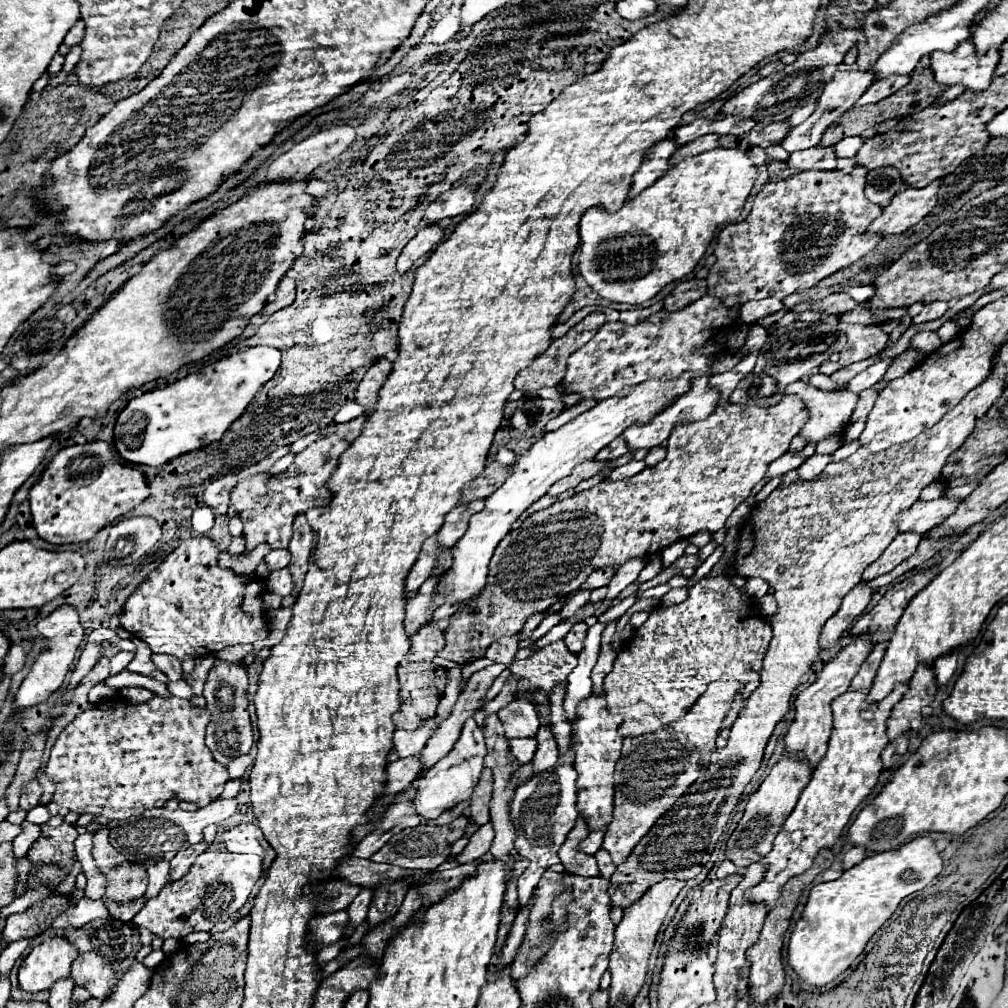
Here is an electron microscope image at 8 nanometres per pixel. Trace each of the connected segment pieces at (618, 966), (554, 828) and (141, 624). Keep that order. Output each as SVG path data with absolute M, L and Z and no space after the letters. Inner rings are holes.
M667 877L659 883L655 883L637 903L633 903L631 907L625 909L623 919L615 929L615 945L613 945L613 953L609 957L609 969L611 969L611 977L613 977L611 979L611 1001L613 1003L617 999L621 999L623 995L633 1001L635 995L639 993L639 989L643 987L645 975L647 975L647 961L649 961L649 955L653 951L655 937L657 937L657 933L667 917L669 907L673 905L675 897L685 887L685 883L687 881Z
M571 743L565 757L559 757L557 765L551 771L539 773L539 775L531 777L525 785L519 785L515 799L511 803L511 815L515 821L515 829L517 829L515 845L517 845L517 851L529 859L529 867L517 879L519 907L525 907L529 903L529 897L533 895L533 889L537 887L537 881L541 879L543 871L561 861L557 857L557 851L563 845L567 833L573 829L575 819L579 815L579 811L575 807L577 773L573 769L573 755L575 755L575 749Z
M207 537L183 541L125 601L121 627L151 645L153 653L167 653L177 659L215 653L237 643L259 643L267 637L267 621L261 599L261 581L237 575L231 569L217 565L219 549Z

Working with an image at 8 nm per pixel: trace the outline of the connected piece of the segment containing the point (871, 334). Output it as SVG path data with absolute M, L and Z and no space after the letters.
M841 323L839 327L847 335L847 345L841 351L841 359L837 363L827 361L818 368L818 372L827 376L851 363L863 361L863 359L883 351L889 343L889 335L877 325L845 325L845 323Z

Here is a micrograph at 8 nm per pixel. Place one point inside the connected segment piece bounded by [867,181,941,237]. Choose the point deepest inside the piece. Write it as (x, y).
(910, 206)

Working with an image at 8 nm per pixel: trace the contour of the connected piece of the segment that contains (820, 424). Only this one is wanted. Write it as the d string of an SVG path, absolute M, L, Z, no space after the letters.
M803 381L787 385L784 394L799 395L807 403L811 417L799 435L805 437L809 443L819 443L833 433L841 433L849 425L849 419L859 399L857 393L851 391L827 393Z

